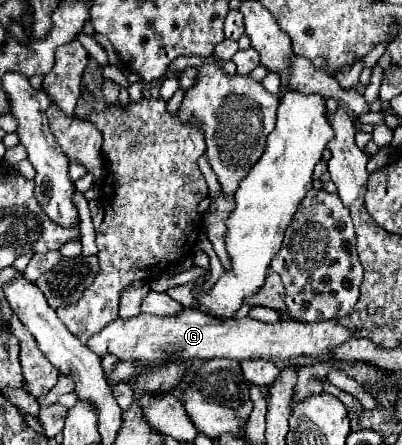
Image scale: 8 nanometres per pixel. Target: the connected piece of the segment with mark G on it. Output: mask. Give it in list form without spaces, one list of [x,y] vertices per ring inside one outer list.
[[[182,309],[170,317],[158,315],[144,315],[140,313],[134,319],[116,319],[106,325],[100,333],[90,337],[88,347],[98,355],[104,357],[114,353],[120,361],[134,359],[138,363],[154,363],[160,361],[162,355],[156,353],[158,349],[166,349],[170,355],[178,353],[184,359],[294,359],[298,355],[310,357],[326,357],[332,347],[342,345],[354,333],[340,325],[338,321],[324,321],[324,323],[300,323],[292,319],[280,319],[278,323],[262,323],[252,317],[244,319],[214,319],[200,309]]]

